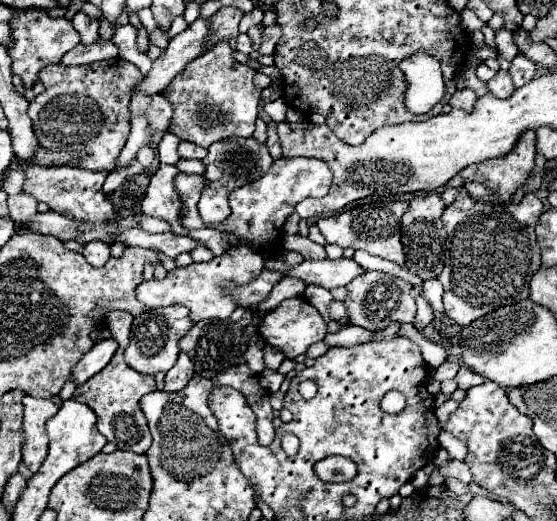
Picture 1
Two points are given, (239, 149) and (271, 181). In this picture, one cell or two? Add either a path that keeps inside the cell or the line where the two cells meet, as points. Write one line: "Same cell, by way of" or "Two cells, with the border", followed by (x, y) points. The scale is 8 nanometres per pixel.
Two cells, with the border (229, 216), (231, 214), (229, 195), (235, 189), (250, 184), (250, 182), (254, 182), (258, 178), (262, 178), (274, 163), (274, 160)

